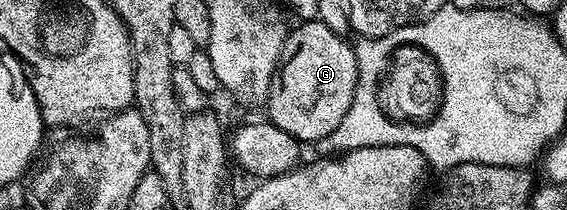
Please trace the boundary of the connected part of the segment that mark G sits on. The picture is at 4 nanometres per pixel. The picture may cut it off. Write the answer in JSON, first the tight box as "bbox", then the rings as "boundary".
{"bbox":[265,19,361,143],"boundary":[[[318,19],[304,20],[287,34],[279,66],[271,77],[265,110],[273,124],[281,127],[281,131],[289,131],[300,143],[322,143],[330,133],[337,131],[353,103],[361,78],[356,46],[347,40],[344,34],[329,31]]]}

